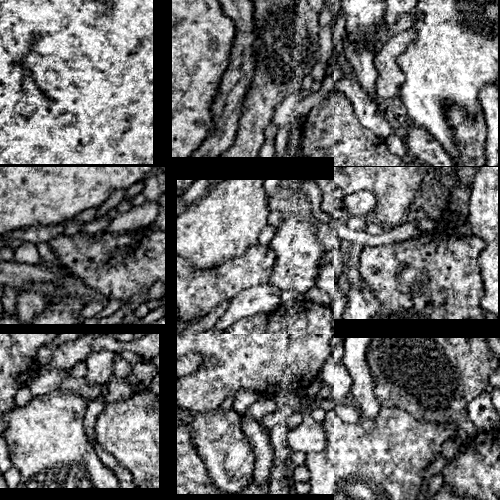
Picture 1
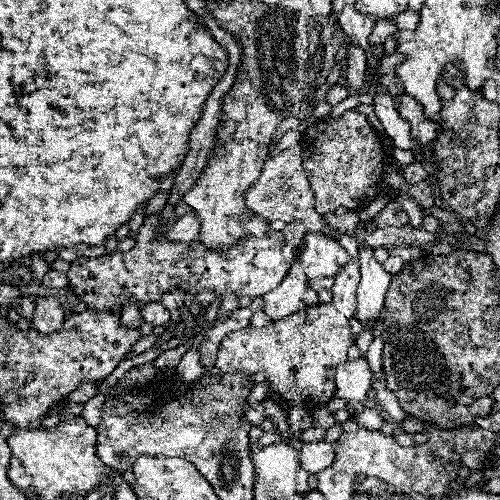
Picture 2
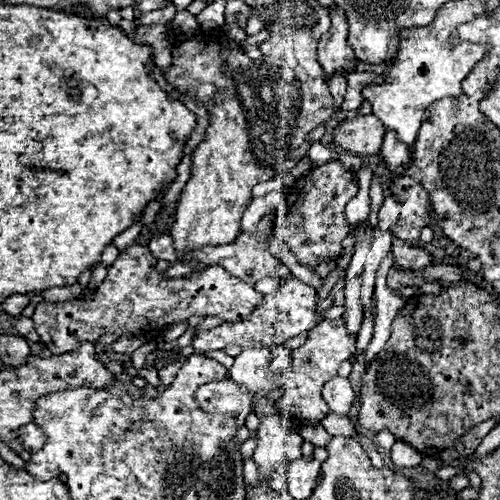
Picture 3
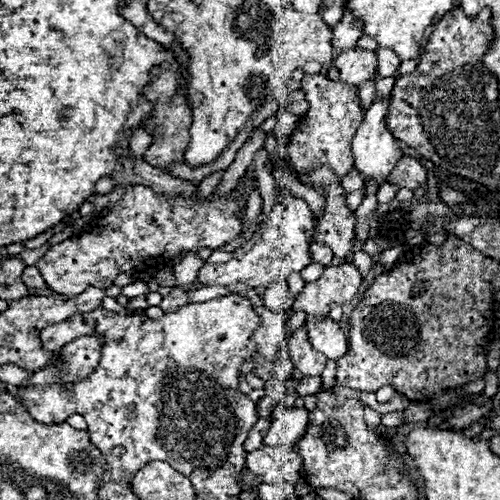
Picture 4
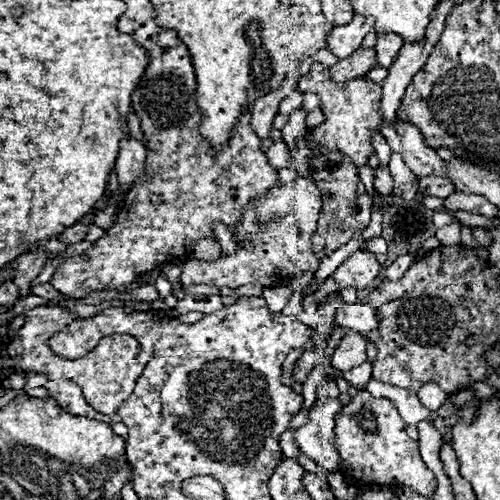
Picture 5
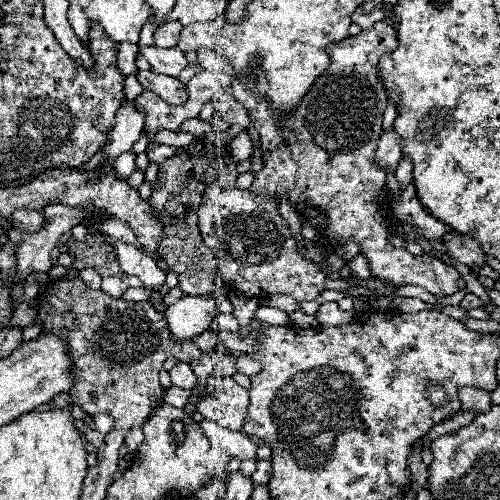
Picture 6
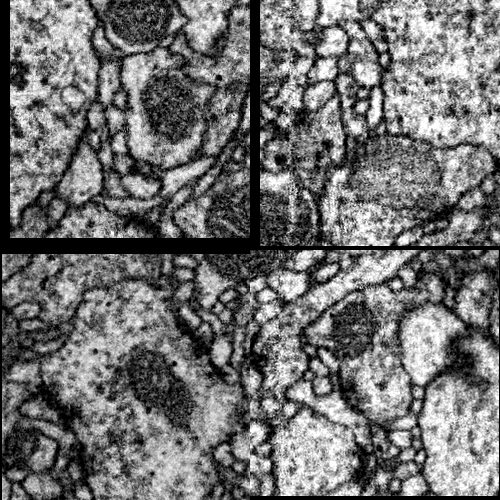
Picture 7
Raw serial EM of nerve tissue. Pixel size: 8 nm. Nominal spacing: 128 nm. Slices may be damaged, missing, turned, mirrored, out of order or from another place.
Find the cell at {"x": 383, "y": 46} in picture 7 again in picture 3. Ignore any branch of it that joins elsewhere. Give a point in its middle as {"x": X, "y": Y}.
{"x": 397, "y": 156}

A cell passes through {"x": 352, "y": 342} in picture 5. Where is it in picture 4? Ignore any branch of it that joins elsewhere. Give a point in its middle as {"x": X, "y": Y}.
{"x": 309, "y": 363}

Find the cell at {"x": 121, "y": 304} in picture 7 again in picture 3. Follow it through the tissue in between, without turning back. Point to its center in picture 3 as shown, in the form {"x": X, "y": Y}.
{"x": 162, "y": 457}

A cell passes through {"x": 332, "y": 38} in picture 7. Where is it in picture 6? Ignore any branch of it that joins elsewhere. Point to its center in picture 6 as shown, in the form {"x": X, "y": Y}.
{"x": 165, "y": 38}

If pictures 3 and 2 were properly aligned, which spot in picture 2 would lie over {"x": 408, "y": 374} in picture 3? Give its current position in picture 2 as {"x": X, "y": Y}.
{"x": 407, "y": 340}

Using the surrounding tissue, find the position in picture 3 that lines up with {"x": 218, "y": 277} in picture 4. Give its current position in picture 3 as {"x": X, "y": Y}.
{"x": 211, "y": 339}

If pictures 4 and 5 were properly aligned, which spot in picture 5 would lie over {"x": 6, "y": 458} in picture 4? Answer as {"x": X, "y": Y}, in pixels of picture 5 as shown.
{"x": 48, "y": 465}

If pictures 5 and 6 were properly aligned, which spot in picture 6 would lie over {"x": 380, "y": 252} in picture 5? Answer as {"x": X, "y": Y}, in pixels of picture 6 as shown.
{"x": 136, "y": 272}

